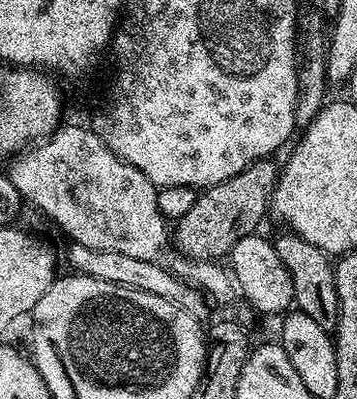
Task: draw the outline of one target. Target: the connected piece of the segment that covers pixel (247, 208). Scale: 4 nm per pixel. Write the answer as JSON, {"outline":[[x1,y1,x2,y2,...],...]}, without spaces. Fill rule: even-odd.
{"outline":[[270,158,258,160,240,174,199,191,188,214,181,216,173,225,173,247,175,244,187,260,218,262,229,257,232,246,236,246,240,238,255,235,259,231,258,223,268,216,270,195,274,193,274,183,280,171,279,165,274,165,274,162]]}

